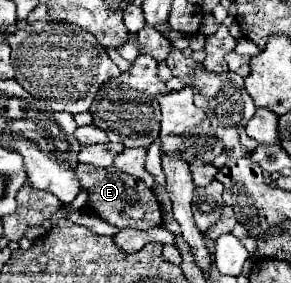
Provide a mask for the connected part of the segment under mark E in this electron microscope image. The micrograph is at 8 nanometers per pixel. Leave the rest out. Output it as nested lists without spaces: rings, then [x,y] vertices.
[[[78,163],[76,177],[82,189],[88,191],[86,209],[98,213],[110,225],[116,225],[118,229],[124,229],[124,227],[150,229],[150,227],[162,225],[160,203],[156,201],[152,189],[144,185],[144,181],[134,179],[132,175],[126,175],[116,167],[92,167],[88,163]]]

